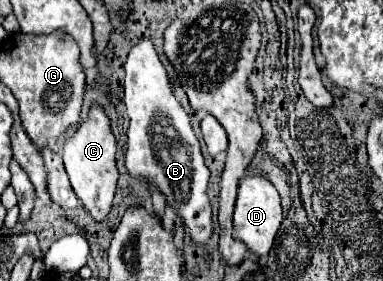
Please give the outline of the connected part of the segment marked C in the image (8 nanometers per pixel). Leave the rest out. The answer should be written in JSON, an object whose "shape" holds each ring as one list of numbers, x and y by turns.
{"shape":[[102,106,90,108,90,118,62,146,62,156,64,156,64,168,68,172,76,196,82,200,84,208,90,212,94,220,98,222,104,220,112,208,118,168,116,168,116,138,110,130,110,120]]}

